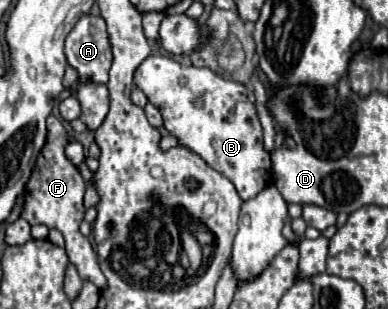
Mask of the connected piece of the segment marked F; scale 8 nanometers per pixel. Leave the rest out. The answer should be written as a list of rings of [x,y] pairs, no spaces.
[[[54,115],[48,117],[48,137],[46,137],[46,145],[42,147],[38,159],[36,159],[36,167],[32,171],[32,177],[26,185],[26,193],[24,193],[24,211],[20,213],[20,217],[24,217],[30,225],[46,225],[46,227],[56,227],[66,241],[66,253],[70,257],[70,261],[76,265],[80,279],[88,279],[92,281],[100,291],[106,289],[106,277],[98,267],[98,257],[90,245],[90,241],[80,233],[80,223],[84,219],[84,191],[86,191],[86,183],[78,171],[78,167],[66,157],[64,149],[68,143],[76,141],[74,137],[68,135],[68,131],[64,129],[62,121]]]

